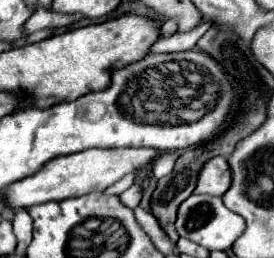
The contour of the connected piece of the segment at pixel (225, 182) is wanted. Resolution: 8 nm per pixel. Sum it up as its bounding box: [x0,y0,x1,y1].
[194,156,230,196]

